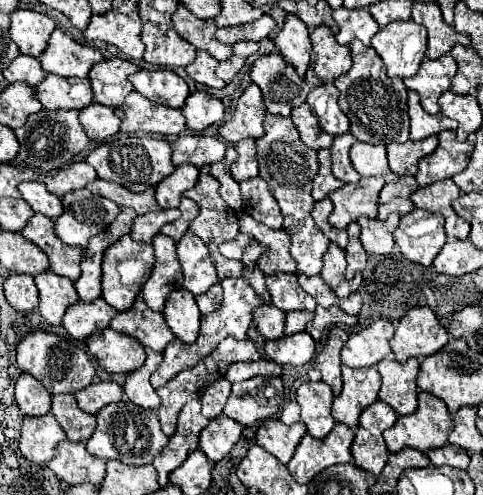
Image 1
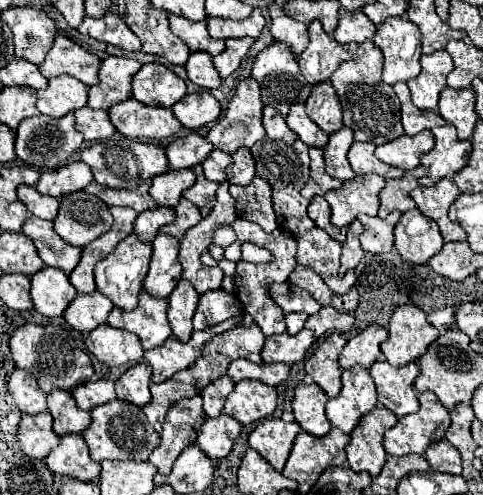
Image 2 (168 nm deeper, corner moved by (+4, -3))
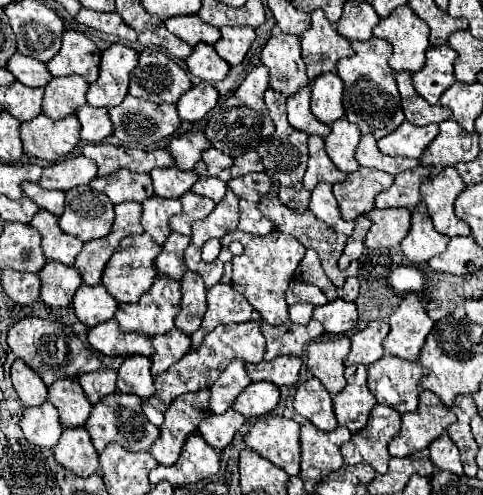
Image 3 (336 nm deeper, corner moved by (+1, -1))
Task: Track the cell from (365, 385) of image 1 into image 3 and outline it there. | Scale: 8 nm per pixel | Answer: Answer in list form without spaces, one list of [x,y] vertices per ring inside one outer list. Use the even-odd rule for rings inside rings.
[[[354,364],[346,372],[346,388],[334,398],[334,414],[338,424],[346,426],[352,434],[368,424],[370,410],[378,404],[366,384],[366,366]]]

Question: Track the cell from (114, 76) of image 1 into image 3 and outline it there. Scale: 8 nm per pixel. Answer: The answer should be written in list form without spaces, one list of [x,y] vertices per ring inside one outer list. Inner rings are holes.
[[[112,44],[108,50],[104,50],[100,78],[94,84],[90,84],[86,94],[88,104],[98,108],[118,106],[128,94],[130,72],[136,68],[136,64],[138,52],[124,44]]]

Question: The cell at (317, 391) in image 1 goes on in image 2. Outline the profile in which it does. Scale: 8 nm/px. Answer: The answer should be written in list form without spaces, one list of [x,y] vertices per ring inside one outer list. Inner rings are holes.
[[[299,384],[293,396],[293,416],[297,424],[313,436],[323,436],[331,430],[325,418],[327,396],[317,384]]]

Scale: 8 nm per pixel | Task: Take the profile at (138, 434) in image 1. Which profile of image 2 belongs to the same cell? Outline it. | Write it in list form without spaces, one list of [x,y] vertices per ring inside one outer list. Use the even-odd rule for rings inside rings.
[[[111,400],[107,404],[101,404],[91,410],[91,424],[83,432],[83,438],[89,444],[91,458],[101,462],[101,460],[147,460],[149,454],[159,446],[161,438],[159,434],[149,426],[147,416],[143,408],[125,402],[125,400]]]

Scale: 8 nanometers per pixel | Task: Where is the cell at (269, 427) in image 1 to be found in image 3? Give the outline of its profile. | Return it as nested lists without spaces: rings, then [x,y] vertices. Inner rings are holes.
[[[264,416],[250,428],[244,442],[290,476],[296,476],[300,470],[298,432],[300,424],[296,420],[288,420],[284,416]]]

